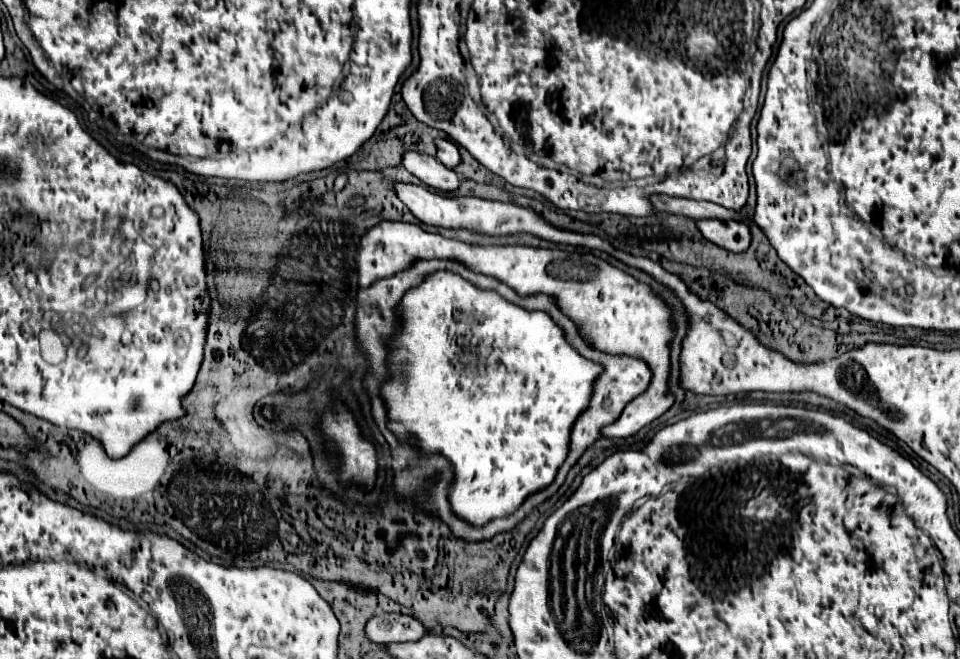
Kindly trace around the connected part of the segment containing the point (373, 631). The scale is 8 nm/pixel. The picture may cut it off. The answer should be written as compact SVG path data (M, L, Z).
M376 613L366 625L364 635L372 643L392 643L392 641L416 641L426 633L426 629L410 615L402 613Z

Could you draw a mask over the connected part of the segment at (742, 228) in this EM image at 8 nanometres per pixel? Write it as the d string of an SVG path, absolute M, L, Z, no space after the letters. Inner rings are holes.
M698 219L696 227L700 229L700 233L708 241L712 241L712 243L728 249L728 251L740 253L740 251L746 251L748 245L750 245L750 229L742 221L734 221L734 219L728 219L728 221Z

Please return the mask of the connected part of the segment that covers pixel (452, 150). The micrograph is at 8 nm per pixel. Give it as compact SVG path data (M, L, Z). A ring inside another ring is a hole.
M436 139L434 141L436 143L436 147L438 147L438 159L446 165L446 167L456 167L458 163L460 163L460 153L458 153L458 147L452 143L452 141L448 141L448 139Z

